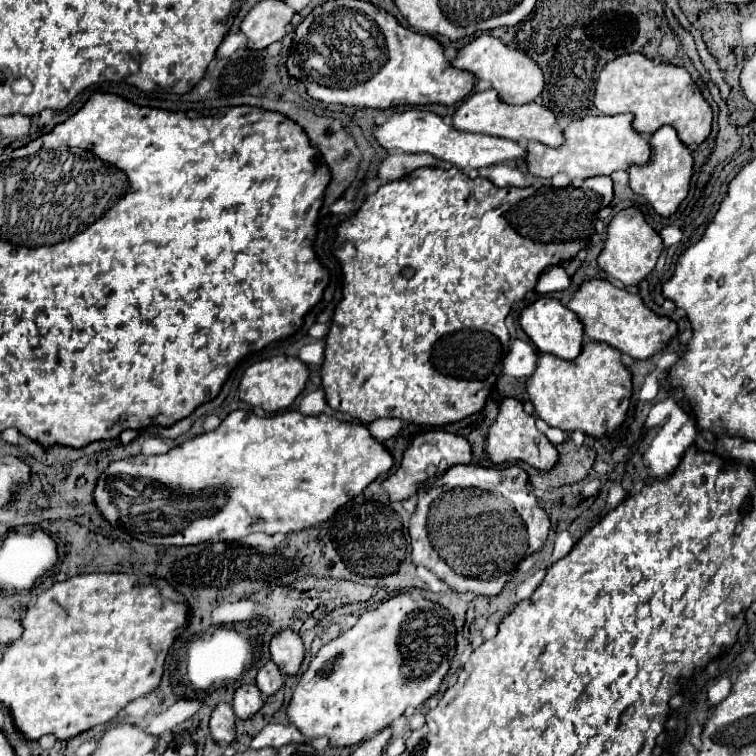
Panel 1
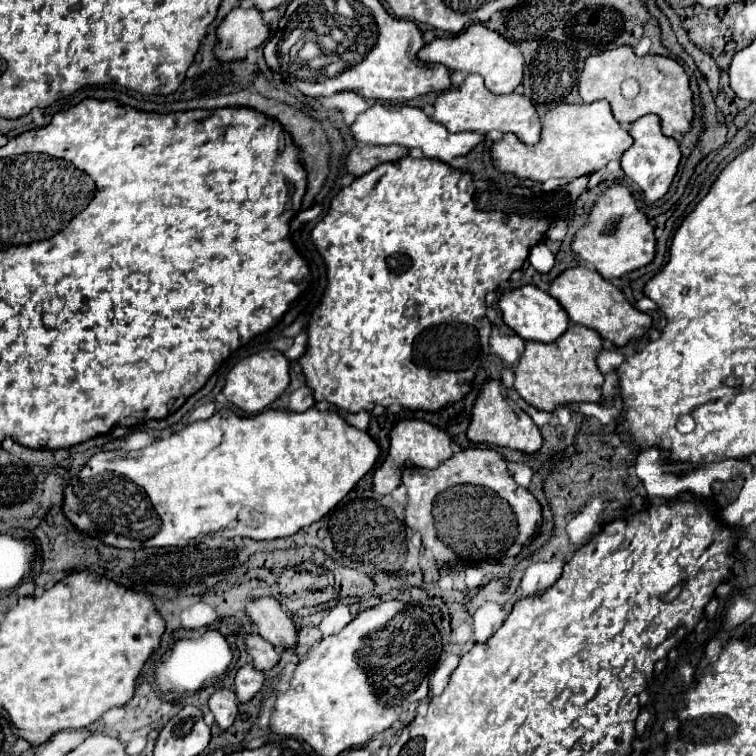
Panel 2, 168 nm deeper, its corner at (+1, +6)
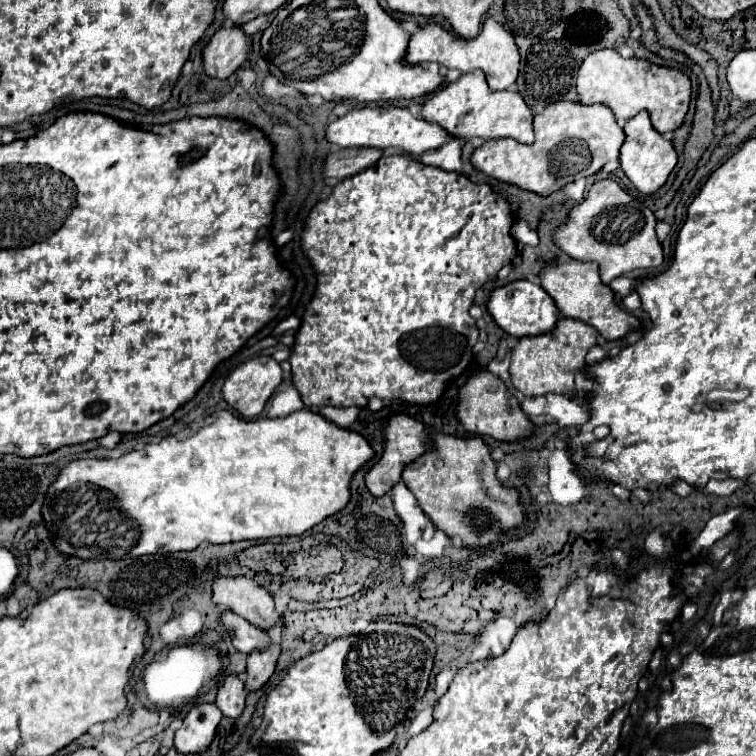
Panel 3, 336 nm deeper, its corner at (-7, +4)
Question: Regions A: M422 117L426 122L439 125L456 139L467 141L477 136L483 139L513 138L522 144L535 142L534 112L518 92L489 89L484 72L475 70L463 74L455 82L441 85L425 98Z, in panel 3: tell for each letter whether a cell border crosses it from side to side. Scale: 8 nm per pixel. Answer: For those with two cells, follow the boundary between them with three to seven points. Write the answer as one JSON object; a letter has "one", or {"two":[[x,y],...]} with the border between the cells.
{"A":"one"}

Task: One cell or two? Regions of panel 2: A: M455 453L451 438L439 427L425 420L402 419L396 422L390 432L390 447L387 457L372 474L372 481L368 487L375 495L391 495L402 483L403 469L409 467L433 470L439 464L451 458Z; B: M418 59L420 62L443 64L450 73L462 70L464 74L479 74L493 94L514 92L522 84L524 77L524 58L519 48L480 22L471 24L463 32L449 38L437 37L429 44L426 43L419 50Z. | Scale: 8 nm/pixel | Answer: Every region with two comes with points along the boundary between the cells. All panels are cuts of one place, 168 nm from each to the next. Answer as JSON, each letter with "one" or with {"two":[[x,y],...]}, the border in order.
{"A":"one","B":"one"}

